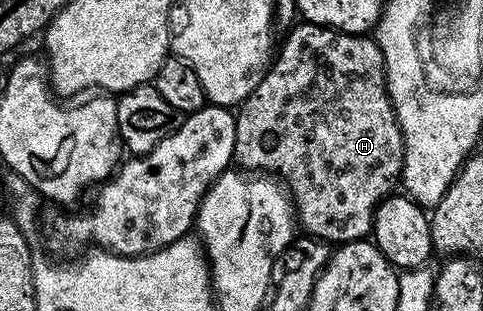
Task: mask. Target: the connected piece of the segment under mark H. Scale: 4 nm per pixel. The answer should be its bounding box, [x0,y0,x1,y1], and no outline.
[234,21,403,244]

